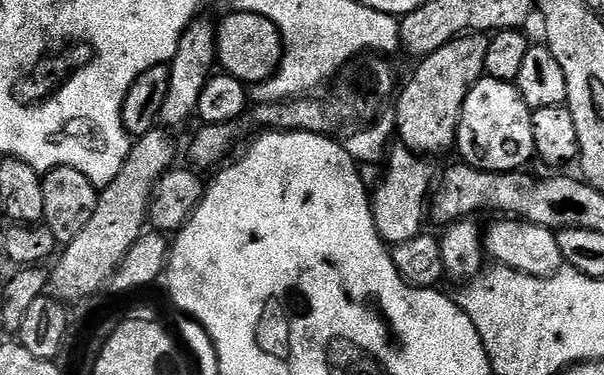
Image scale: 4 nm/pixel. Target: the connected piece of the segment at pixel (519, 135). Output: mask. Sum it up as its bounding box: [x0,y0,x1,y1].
[456,76,535,172]

